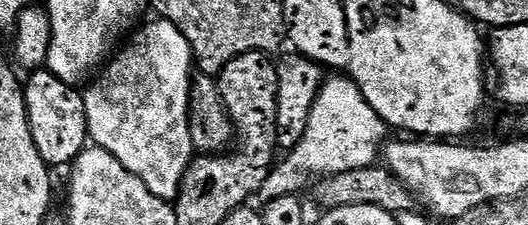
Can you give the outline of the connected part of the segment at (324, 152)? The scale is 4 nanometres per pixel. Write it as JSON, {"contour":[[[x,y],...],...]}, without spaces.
{"contour":[[[351,79],[343,80],[337,85],[325,84],[321,89],[310,111],[306,135],[302,135],[299,143],[285,156],[288,158],[281,165],[279,162],[269,173],[258,194],[261,202],[267,203],[279,197],[299,194],[299,189],[313,180],[312,173],[327,175],[362,169],[377,160],[376,148],[386,132],[384,121],[364,97],[359,85]]]}

